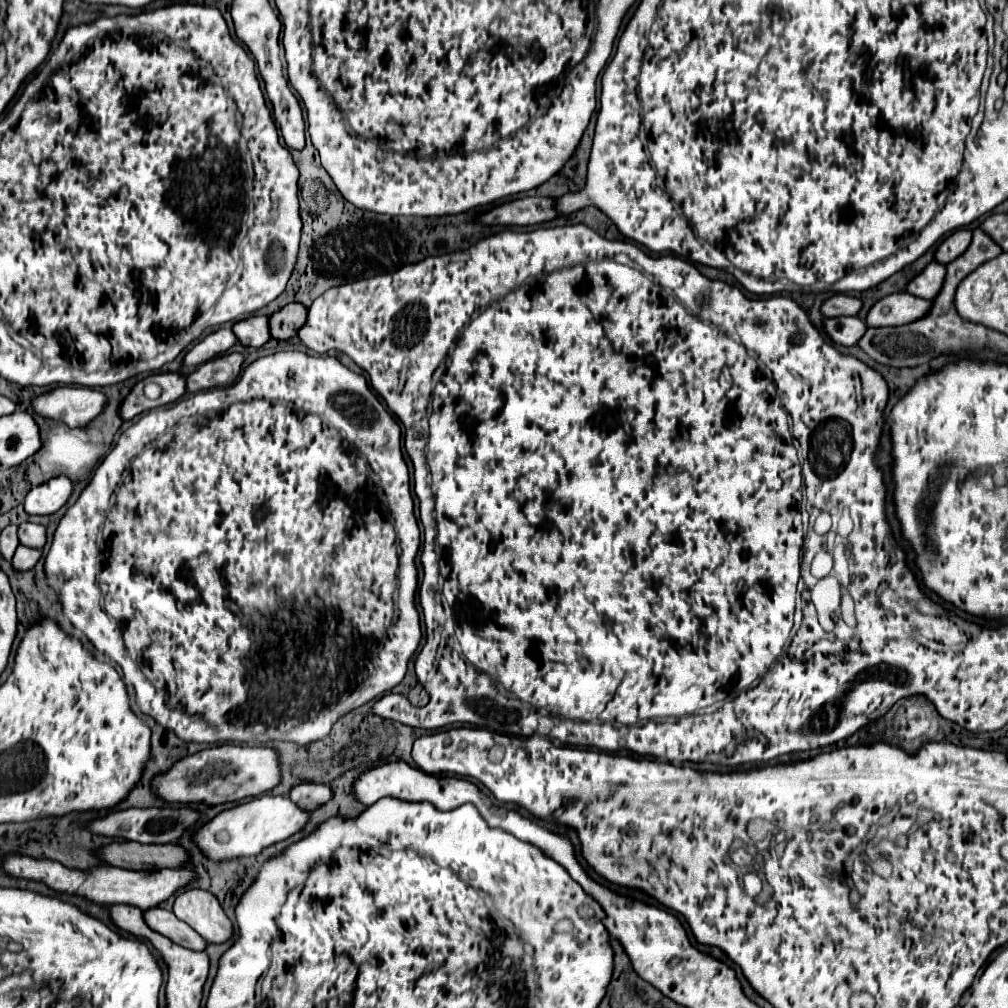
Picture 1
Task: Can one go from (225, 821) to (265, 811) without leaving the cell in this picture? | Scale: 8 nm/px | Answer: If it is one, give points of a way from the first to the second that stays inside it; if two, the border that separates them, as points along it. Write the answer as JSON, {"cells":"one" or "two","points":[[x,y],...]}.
{"cells":"one","points":[[245,818]]}

